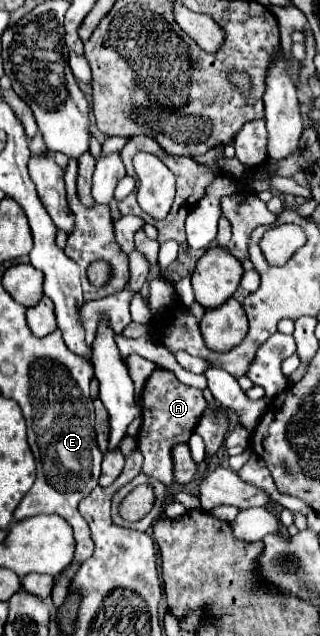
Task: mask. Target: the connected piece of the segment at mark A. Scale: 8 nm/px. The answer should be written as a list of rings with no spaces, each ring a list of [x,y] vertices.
[[[155,369],[143,389],[143,423],[137,435],[139,451],[143,453],[143,473],[159,479],[163,485],[173,483],[173,459],[171,449],[177,443],[187,443],[193,429],[203,415],[207,401],[199,389],[183,385],[171,371]]]

